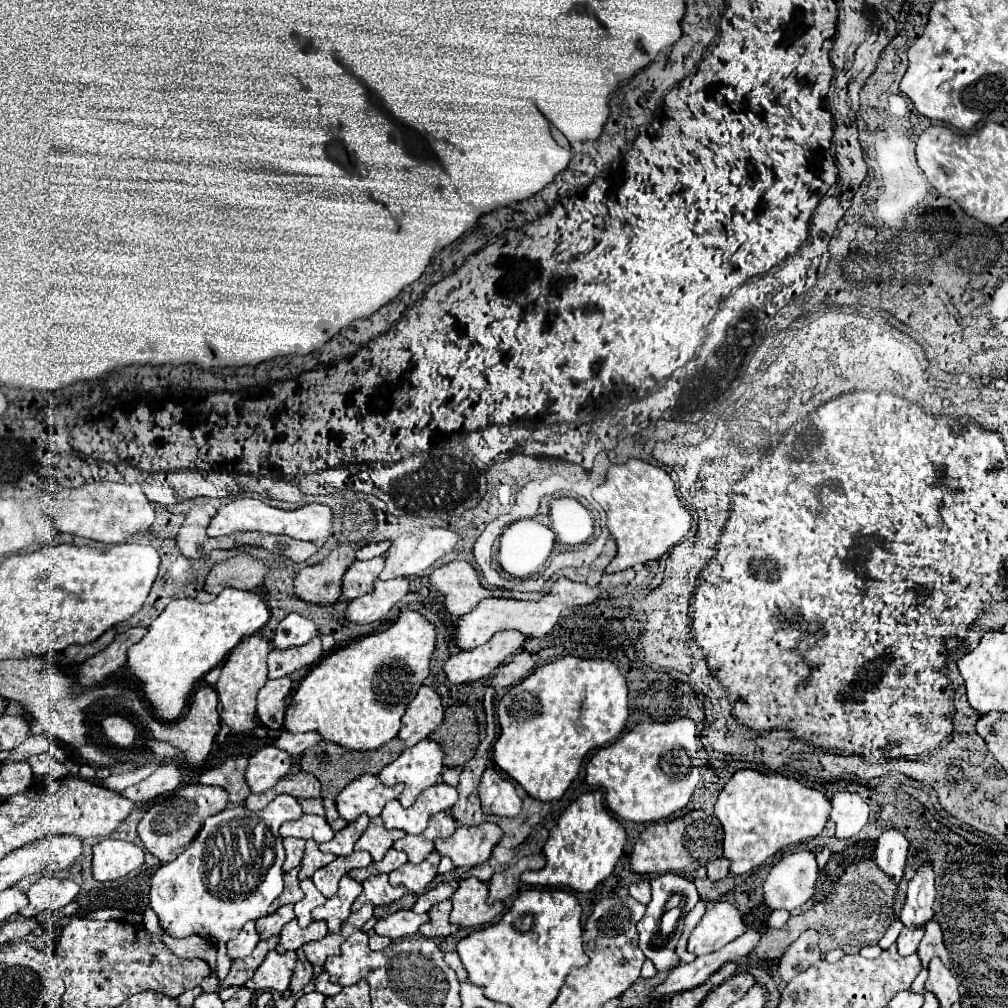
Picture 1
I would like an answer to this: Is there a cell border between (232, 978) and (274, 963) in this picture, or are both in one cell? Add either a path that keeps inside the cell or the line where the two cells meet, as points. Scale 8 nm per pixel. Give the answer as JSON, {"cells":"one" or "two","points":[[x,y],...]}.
{"cells":"two","points":[[245,986],[245,983],[255,974],[255,971],[265,960],[267,953],[275,950]]}

